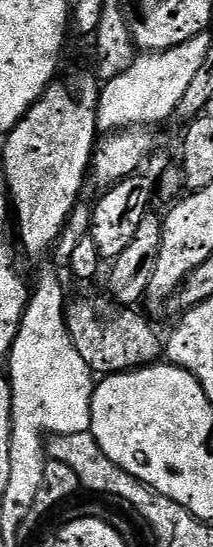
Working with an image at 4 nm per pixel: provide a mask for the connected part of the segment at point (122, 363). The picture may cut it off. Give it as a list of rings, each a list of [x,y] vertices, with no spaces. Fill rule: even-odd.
[[[84,297],[74,298],[66,306],[66,331],[90,371],[100,377],[124,373],[157,364],[164,353],[159,339],[147,319],[134,309],[124,309],[120,315],[106,321],[100,319],[95,305]]]

